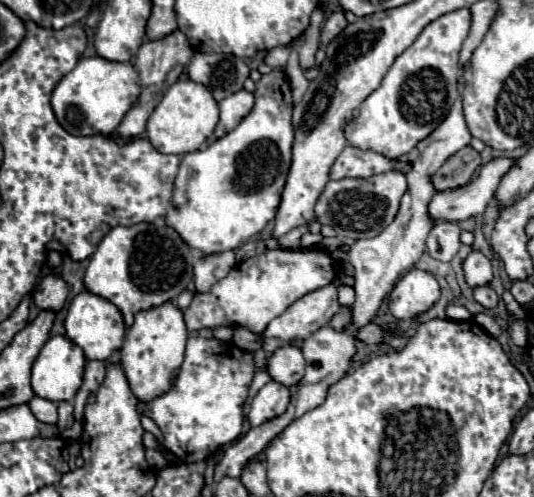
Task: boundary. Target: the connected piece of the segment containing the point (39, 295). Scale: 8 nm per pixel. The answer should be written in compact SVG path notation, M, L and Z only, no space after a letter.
M48 274L34 288L34 304L40 310L58 312L64 306L66 294L68 294L68 288L66 288L64 278L58 274Z

